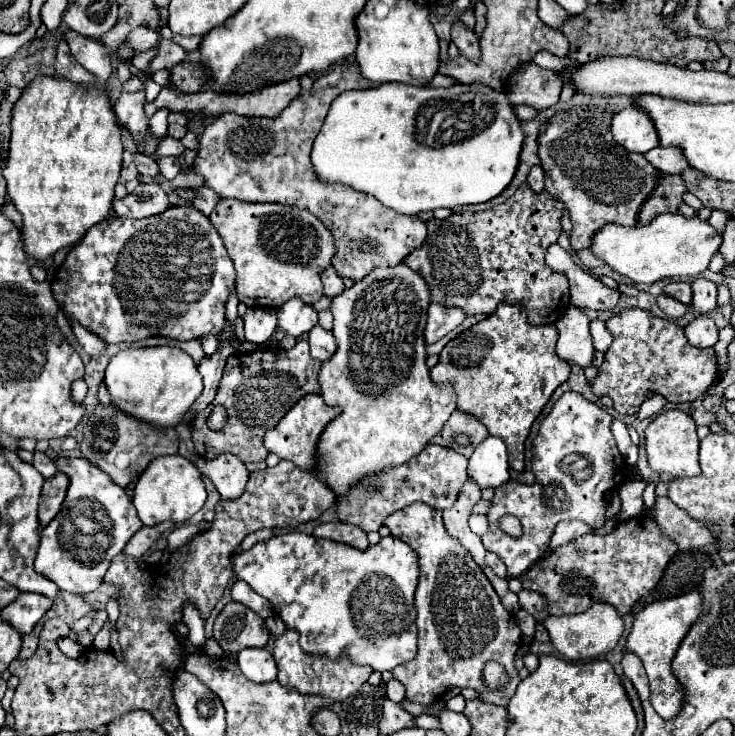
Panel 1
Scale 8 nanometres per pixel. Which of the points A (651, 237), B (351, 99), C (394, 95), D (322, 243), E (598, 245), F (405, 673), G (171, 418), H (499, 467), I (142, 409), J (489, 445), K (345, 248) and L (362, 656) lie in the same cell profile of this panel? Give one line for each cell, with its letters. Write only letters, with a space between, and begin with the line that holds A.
A E
B C
D
F
G I
H J
K
L

